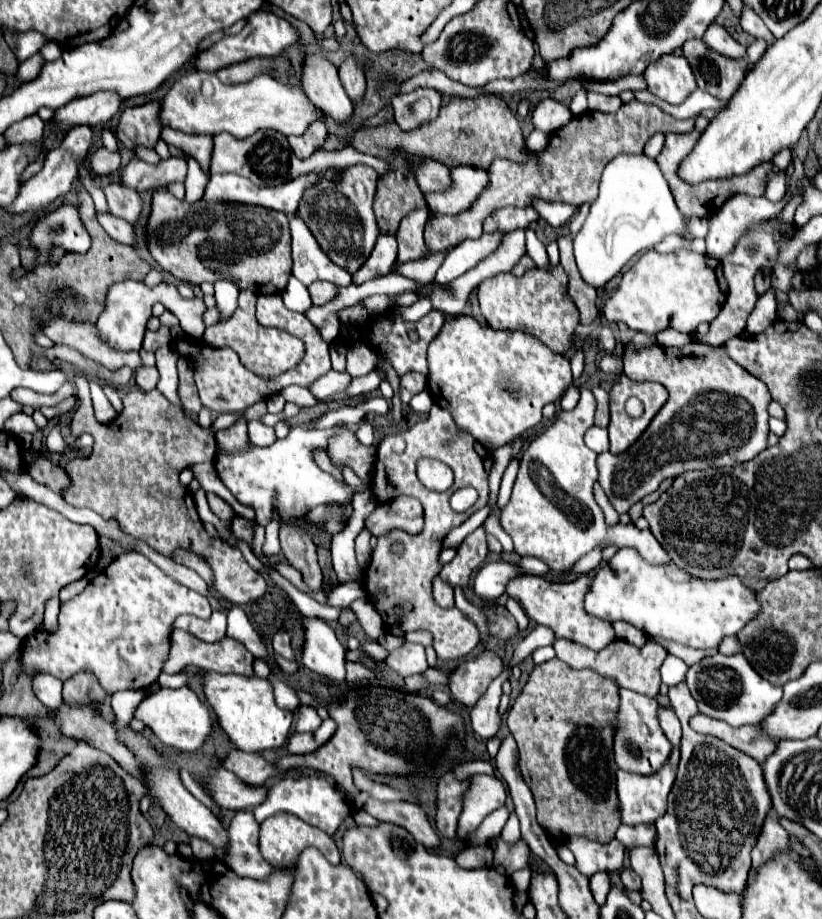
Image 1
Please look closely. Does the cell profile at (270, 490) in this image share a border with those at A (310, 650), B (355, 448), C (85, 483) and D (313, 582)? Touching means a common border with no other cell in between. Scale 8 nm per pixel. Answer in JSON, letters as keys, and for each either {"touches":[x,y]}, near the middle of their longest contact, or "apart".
{"A":"apart","B":{"touches":[331,437]},"C":{"touches":[216,447]},"D":{"touches":[291,521]}}

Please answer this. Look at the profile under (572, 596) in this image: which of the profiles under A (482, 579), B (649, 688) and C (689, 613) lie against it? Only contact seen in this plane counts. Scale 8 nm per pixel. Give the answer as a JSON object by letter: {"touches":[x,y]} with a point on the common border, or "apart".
{"A":{"touches":[508,580]},"B":{"touches":[585,645]},"C":{"touches":[588,612]}}

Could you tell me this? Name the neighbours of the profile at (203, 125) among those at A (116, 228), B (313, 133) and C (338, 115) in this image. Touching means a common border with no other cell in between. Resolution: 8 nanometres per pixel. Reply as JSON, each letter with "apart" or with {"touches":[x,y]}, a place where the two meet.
{"A":"apart","B":{"touches":[306,128]},"C":{"touches":[313,104]}}

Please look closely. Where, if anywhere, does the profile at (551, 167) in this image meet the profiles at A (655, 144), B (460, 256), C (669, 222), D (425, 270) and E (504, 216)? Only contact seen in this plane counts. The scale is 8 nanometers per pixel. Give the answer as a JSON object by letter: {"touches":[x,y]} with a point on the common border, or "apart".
{"A":{"touches":[650,137]},"B":{"touches":[467,239]},"C":{"touches":[607,164]},"D":{"touches":[440,250]},"E":{"touches":[500,208]}}

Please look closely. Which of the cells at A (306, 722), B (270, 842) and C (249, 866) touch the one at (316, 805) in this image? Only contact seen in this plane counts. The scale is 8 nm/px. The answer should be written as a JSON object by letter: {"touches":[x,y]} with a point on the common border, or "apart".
{"A":"apart","B":{"touches":[299,818]},"C":{"touches":[255,818]}}

